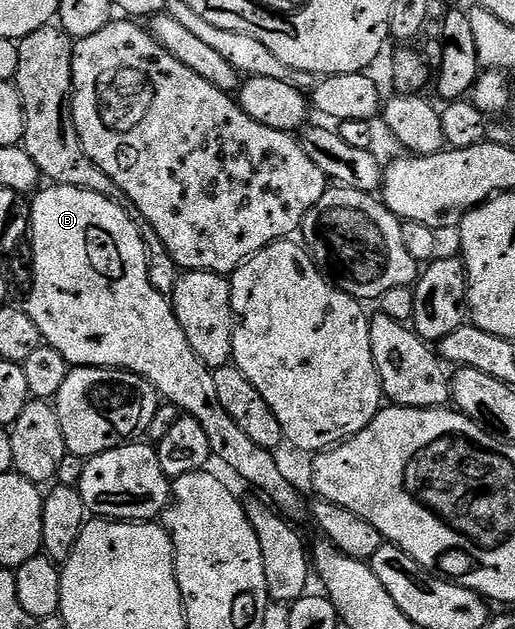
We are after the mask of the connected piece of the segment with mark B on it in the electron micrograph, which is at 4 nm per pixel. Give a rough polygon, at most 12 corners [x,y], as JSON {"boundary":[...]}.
{"boundary":[[123,204],[29,207],[25,311],[76,368],[145,378],[288,521],[276,453],[225,414]]}

